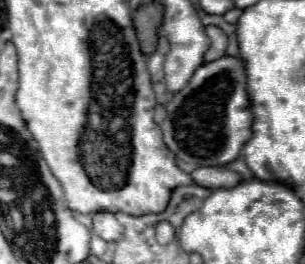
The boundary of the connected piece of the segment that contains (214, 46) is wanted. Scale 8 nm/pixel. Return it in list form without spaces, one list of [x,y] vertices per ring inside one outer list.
[[[207,26],[205,32],[211,40],[211,48],[205,54],[205,62],[213,62],[217,58],[223,58],[225,50],[227,50],[227,36],[223,34],[223,30],[219,30],[217,26]]]

